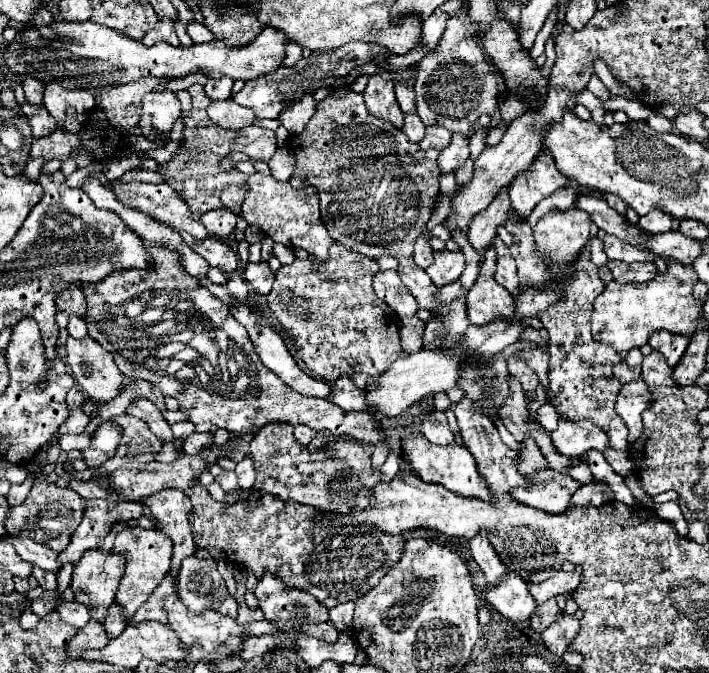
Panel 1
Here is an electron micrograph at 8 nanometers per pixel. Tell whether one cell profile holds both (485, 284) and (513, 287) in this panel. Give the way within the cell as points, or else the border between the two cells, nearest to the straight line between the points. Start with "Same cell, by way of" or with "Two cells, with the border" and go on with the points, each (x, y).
Two cells, with the border (492, 245), (497, 251), (495, 280), (503, 288), (506, 288), (509, 294), (514, 295)

